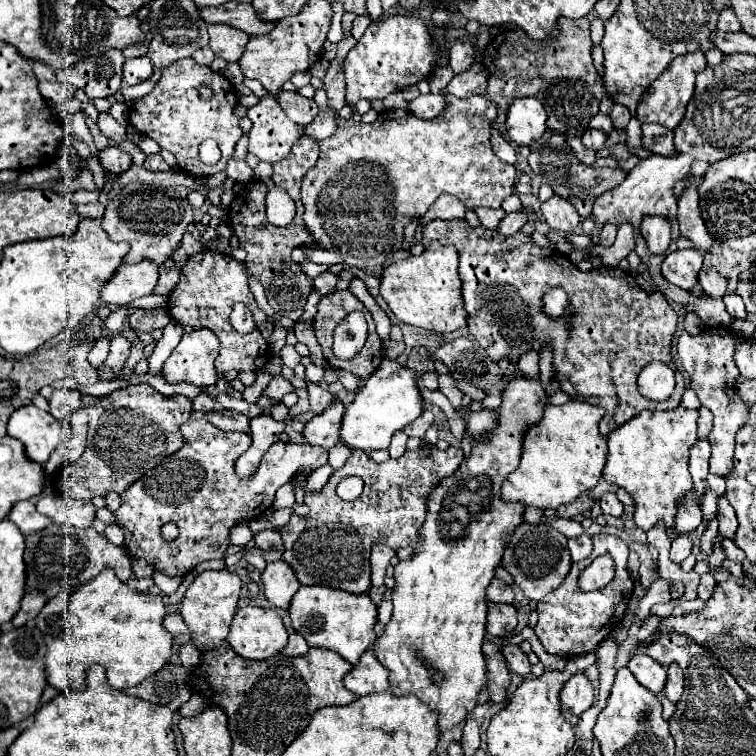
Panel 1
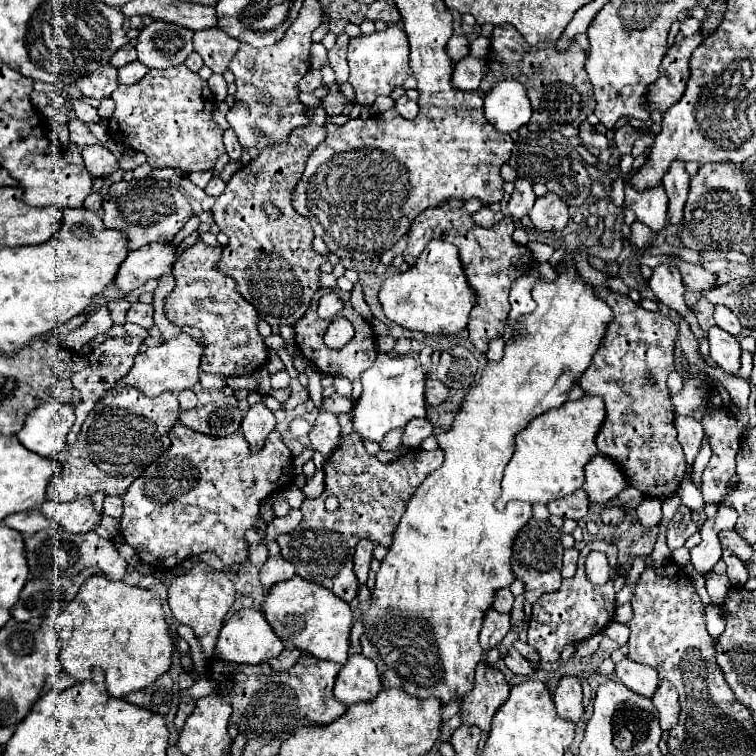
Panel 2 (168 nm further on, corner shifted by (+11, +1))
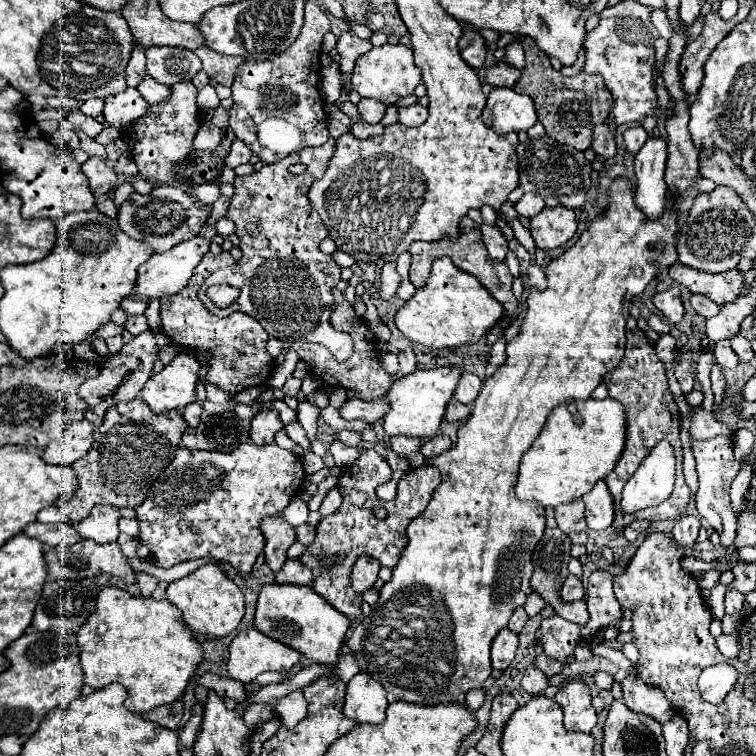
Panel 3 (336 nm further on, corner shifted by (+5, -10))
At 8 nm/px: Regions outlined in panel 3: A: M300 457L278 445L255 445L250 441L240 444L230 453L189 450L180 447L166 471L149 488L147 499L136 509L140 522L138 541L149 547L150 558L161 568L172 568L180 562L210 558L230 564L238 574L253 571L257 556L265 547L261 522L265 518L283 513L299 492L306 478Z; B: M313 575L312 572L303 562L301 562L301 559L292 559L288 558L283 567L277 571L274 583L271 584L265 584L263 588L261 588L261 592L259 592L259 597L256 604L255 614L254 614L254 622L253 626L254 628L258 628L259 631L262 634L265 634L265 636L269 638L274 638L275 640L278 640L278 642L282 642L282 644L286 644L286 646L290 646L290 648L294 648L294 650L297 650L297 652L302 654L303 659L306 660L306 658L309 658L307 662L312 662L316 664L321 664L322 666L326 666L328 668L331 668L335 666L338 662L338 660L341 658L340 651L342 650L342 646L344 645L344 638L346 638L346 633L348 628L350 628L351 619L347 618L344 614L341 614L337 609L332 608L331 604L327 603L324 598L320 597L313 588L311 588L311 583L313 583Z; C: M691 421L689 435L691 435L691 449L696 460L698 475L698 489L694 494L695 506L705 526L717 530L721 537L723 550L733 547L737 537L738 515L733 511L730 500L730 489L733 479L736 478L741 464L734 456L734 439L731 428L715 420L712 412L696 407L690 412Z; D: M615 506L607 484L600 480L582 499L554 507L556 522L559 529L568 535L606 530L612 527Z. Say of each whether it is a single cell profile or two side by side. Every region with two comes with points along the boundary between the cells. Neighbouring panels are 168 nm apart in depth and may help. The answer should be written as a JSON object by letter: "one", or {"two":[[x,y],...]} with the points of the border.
{"A":"one","B":{"two":[[274,583],[292,583],[309,585]]},"C":{"two":[[732,435],[720,434],[706,439],[692,440]]},"D":{"two":[[582,498],[584,504],[583,516],[588,530]]}}

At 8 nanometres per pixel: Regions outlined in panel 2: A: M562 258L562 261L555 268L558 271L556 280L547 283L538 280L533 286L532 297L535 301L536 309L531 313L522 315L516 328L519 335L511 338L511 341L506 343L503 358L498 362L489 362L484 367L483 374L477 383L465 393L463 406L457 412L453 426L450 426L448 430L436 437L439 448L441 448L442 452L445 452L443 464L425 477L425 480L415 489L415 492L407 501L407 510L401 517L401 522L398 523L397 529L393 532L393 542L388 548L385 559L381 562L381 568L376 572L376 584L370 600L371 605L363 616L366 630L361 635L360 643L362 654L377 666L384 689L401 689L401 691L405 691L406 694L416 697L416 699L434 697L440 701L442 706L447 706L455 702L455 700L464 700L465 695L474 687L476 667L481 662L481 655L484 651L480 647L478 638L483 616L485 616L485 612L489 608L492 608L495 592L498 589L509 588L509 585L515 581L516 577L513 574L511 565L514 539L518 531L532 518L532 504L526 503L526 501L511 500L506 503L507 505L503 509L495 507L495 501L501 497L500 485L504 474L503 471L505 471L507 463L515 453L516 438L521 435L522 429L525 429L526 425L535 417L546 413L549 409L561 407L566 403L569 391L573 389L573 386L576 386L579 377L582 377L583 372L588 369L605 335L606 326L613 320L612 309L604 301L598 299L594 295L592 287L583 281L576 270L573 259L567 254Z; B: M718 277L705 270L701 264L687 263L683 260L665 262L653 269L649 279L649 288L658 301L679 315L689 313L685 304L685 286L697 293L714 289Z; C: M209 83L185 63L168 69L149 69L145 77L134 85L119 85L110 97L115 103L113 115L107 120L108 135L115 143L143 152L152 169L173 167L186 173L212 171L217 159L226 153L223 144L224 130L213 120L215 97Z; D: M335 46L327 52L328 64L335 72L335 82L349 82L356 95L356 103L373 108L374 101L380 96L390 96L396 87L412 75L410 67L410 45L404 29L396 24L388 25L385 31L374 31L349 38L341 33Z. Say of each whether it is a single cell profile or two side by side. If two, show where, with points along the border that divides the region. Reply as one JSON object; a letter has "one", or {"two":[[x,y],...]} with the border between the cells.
{"A":"one","B":{"two":[[671,263],[677,267],[684,286]]},"C":"one","D":{"two":[[350,38],[345,52],[349,69],[348,81]]}}

